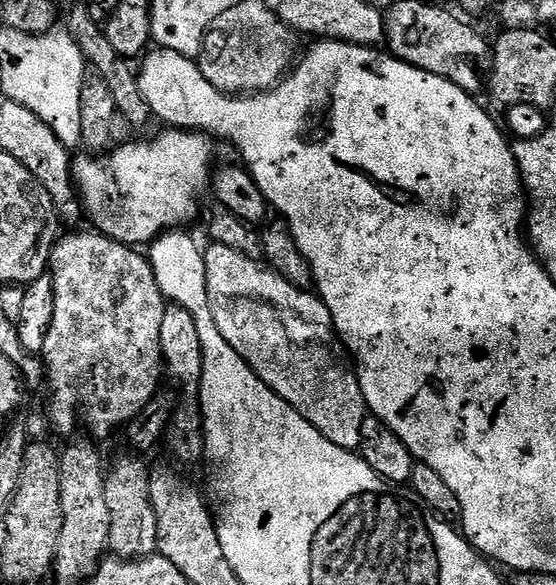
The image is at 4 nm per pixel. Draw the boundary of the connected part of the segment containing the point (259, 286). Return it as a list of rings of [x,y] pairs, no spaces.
[[[210,243],[204,249],[207,266],[207,292],[215,324],[219,332],[233,349],[251,365],[257,377],[300,412],[311,426],[315,426],[335,446],[350,450],[360,449],[363,422],[367,415],[365,395],[361,389],[361,377],[346,349],[343,347],[337,329],[327,306],[319,302],[312,291],[296,288],[280,276],[267,270],[264,263],[244,256],[229,244]]]

